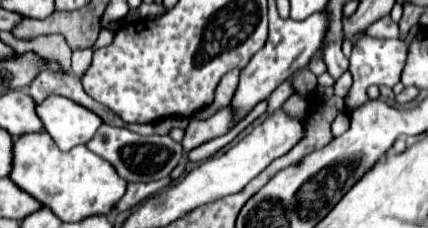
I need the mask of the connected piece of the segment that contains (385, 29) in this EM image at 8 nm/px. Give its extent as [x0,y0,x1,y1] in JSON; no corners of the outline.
[365,16,399,38]

